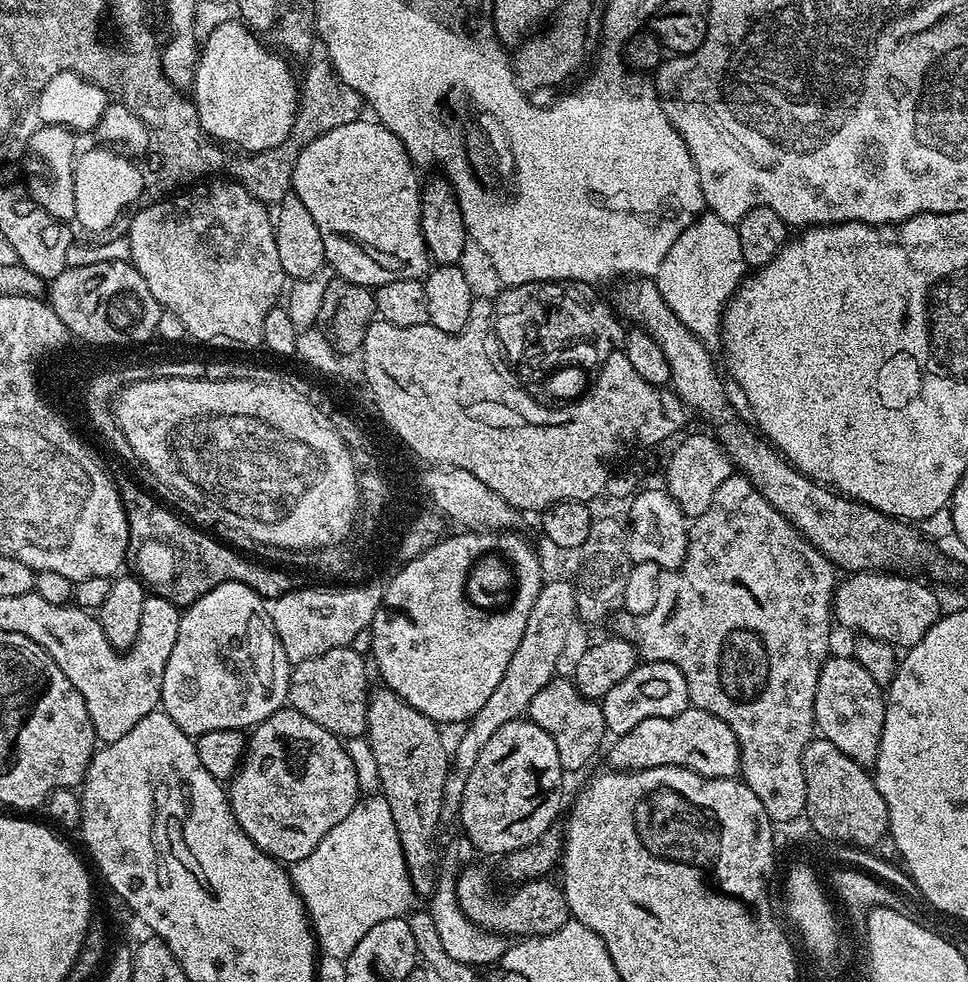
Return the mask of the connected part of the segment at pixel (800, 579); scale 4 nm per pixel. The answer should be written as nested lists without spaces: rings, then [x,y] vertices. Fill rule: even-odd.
[[[733,474],[726,478],[726,482],[722,482],[722,486],[718,486],[714,494],[714,502],[710,502],[704,513],[691,521],[684,563],[675,570],[665,571],[663,575],[664,577],[656,584],[656,601],[653,602],[652,609],[642,613],[641,616],[626,617],[620,624],[619,635],[631,642],[641,661],[678,666],[678,670],[686,678],[691,707],[701,708],[703,712],[714,718],[722,718],[722,722],[730,726],[740,747],[739,775],[744,783],[750,786],[750,790],[754,790],[758,802],[762,802],[773,825],[785,826],[801,819],[806,806],[806,778],[802,758],[806,746],[816,732],[816,687],[820,677],[820,667],[830,655],[828,643],[832,640],[832,628],[834,629],[832,597],[838,583],[837,569],[805,536],[800,535],[800,531],[786,517],[778,514],[778,510],[774,510],[774,506],[770,506],[770,502],[766,502],[762,494],[758,494],[756,487],[747,478]]]

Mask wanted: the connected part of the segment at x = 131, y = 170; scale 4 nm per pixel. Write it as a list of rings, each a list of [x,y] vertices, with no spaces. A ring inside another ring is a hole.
[[[98,146],[77,157],[73,167],[73,200],[75,200],[75,221],[92,232],[108,229],[120,216],[124,208],[133,202],[142,191],[144,176],[125,155],[118,155],[113,149]]]

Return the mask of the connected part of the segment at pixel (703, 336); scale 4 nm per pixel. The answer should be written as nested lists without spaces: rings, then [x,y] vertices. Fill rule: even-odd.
[[[701,214],[690,227],[682,230],[682,234],[678,234],[678,242],[674,242],[670,250],[666,250],[666,258],[662,258],[662,266],[658,266],[654,279],[666,306],[674,310],[674,314],[699,340],[711,342],[715,336],[717,339],[721,335],[725,307],[735,296],[736,289],[740,287],[740,282],[745,276],[742,242],[738,242],[736,225],[727,224],[722,218],[711,214]]]

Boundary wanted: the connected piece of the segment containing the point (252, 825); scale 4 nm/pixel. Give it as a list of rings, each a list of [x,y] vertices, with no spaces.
[[[290,706],[272,712],[270,718],[251,729],[244,762],[230,781],[232,812],[244,833],[267,856],[273,856],[288,866],[297,864],[311,854],[314,846],[318,846],[318,842],[322,842],[322,838],[326,838],[326,834],[330,834],[330,830],[334,830],[334,826],[338,826],[338,822],[342,822],[342,818],[354,810],[361,796],[354,762],[341,737],[318,726],[318,722],[310,722],[306,714]]]

